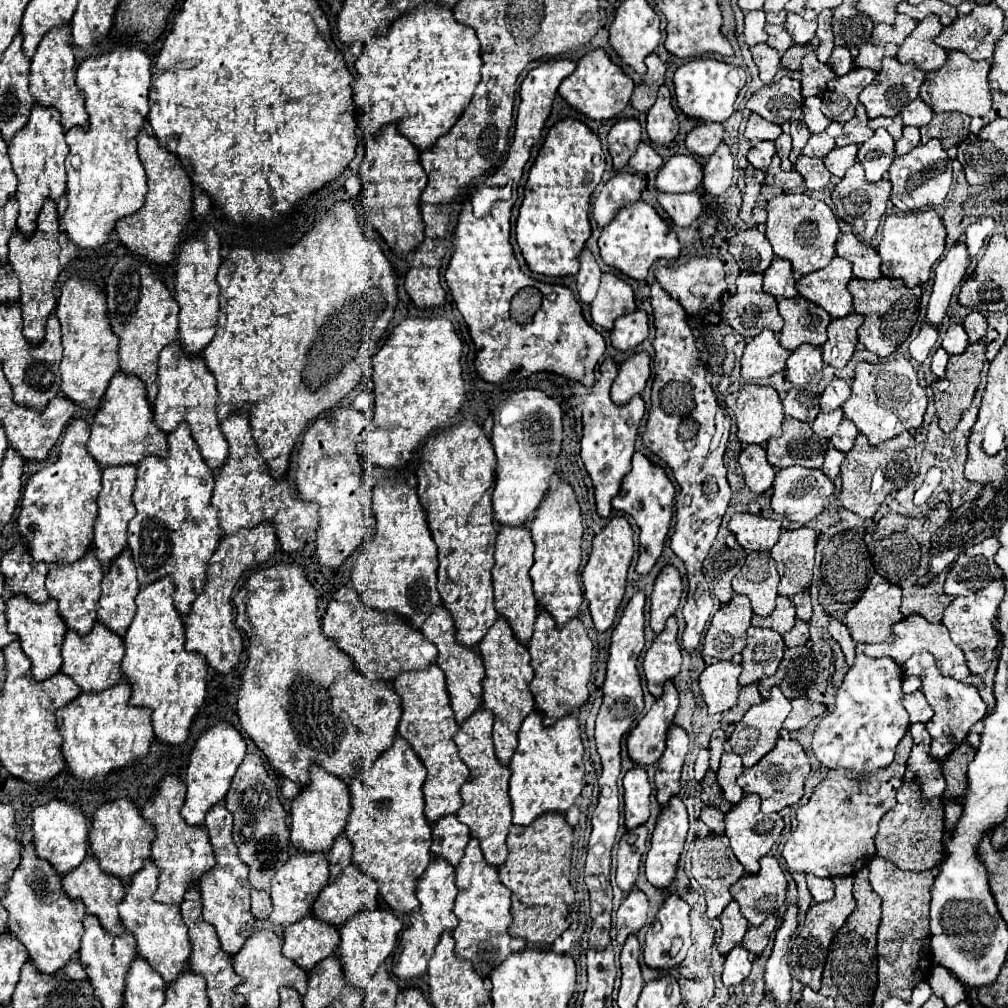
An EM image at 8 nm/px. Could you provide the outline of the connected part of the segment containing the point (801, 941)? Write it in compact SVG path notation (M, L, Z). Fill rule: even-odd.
M835 877L833 879L835 883L835 897L827 903L815 903L809 907L807 915L805 915L805 923L799 931L799 935L795 937L795 943L797 943L797 951L789 955L789 963L791 963L791 969L793 969L793 975L803 983L803 985L809 985L811 989L819 991L819 985L821 985L821 973L823 973L823 961L827 957L827 951L829 951L829 945L835 937L835 933L841 929L841 925L847 921L847 917L851 915L851 911L855 909L855 897L853 897L853 877Z

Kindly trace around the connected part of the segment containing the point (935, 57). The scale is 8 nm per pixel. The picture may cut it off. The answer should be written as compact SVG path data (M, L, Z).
M937 15L925 17L915 27L915 31L905 39L905 43L899 47L897 61L923 69L927 73L941 69L941 65L945 65L947 51L937 47L933 41L941 33L941 29L943 29L943 25Z

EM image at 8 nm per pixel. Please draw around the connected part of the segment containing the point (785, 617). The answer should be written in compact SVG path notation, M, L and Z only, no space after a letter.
M781 595L777 597L777 607L769 617L753 615L753 619L751 619L753 627L769 627L781 635L791 631L793 623L795 623L795 605L791 603L791 599L781 597Z

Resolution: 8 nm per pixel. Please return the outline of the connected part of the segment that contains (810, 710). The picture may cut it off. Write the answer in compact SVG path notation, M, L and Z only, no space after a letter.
M797 697L791 701L793 711L789 713L789 717L783 723L783 729L787 731L795 731L795 729L803 729L811 719L819 717L821 713L825 713L825 705L815 703L807 697Z

